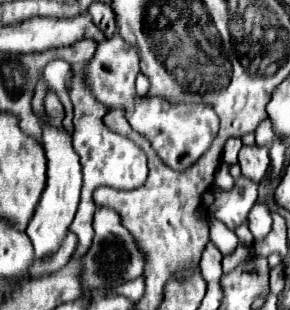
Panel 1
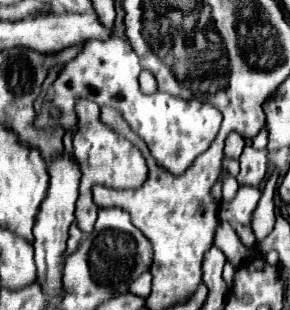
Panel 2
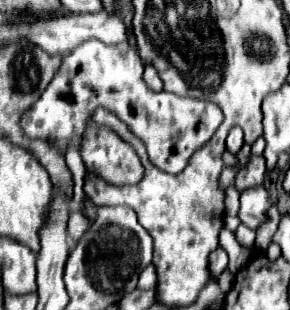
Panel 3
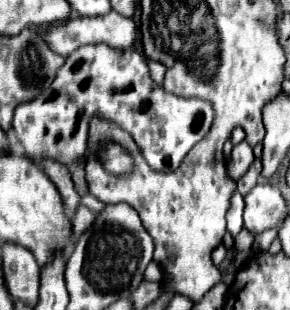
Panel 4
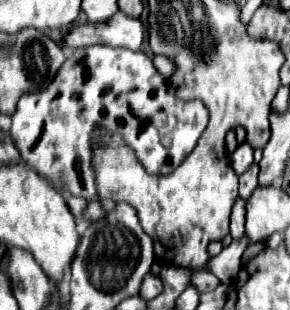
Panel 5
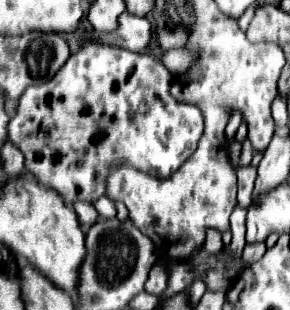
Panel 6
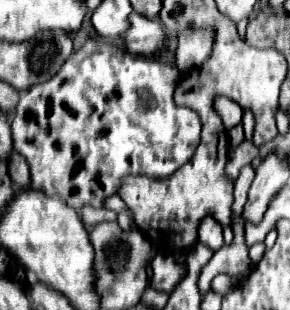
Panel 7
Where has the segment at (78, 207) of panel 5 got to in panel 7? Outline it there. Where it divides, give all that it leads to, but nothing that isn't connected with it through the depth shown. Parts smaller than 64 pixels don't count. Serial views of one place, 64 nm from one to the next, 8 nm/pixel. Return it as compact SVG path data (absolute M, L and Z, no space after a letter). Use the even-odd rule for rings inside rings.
M80 208L80 218L84 222L86 228L90 226L96 226L98 222L104 222L104 220L116 220L116 214L114 212L108 212L108 210L96 210L96 208Z

